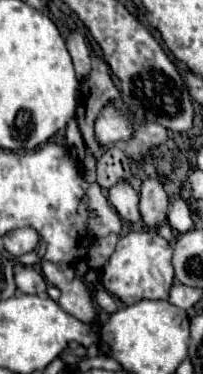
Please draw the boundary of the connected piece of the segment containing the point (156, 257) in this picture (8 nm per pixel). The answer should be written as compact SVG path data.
M153 229L131 231L119 237L111 261L101 271L103 287L107 287L111 295L117 295L125 305L133 305L139 299L167 299L173 277L171 245Z

